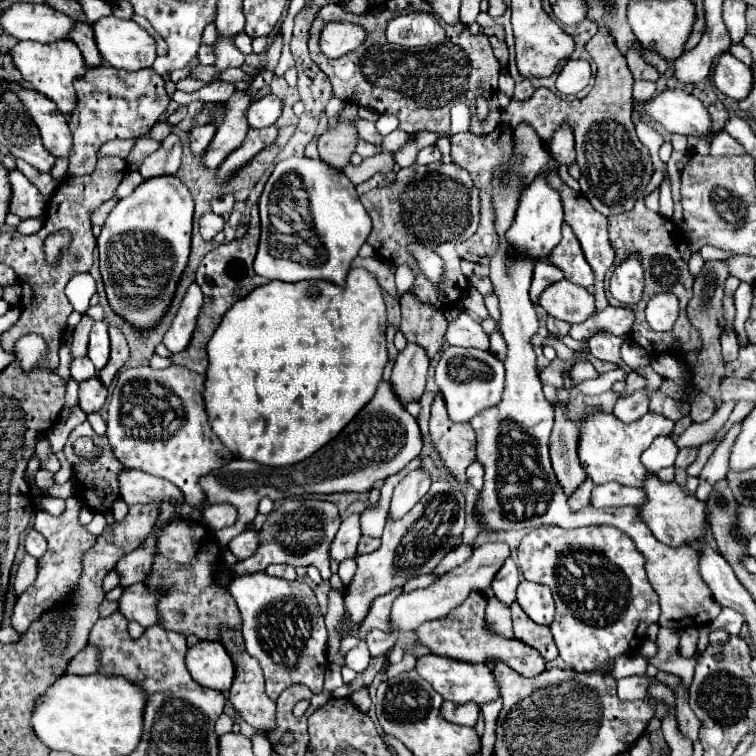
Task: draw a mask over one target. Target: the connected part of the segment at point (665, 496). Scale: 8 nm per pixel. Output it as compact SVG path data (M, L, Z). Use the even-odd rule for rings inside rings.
M653 474L643 484L647 492L647 502L641 508L643 522L651 528L655 538L667 546L683 546L691 542L703 542L705 538L705 524L707 524L707 504L689 496L677 482L661 482Z

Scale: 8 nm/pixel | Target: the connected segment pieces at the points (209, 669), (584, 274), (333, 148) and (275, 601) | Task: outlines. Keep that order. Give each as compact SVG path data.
M201 640L185 654L185 664L197 684L225 692L231 688L235 668L221 642Z
M563 224L563 238L561 242L555 246L555 250L551 250L551 254L547 256L547 260L557 266L559 270L563 270L565 278L573 284L591 288L595 278L593 278L593 270L587 264L587 260L583 258L583 250L579 240L575 238L571 226Z
M341 120L335 126L327 128L317 144L319 144L319 158L327 162L329 166L335 166L337 170L343 170L345 164L349 164L351 154L355 152L357 144L357 128L353 120Z
M259 572L233 578L229 592L243 618L245 648L261 662L265 674L265 694L277 702L279 694L293 684L303 684L311 692L321 692L323 676L329 666L327 630L313 590L305 582L287 582Z

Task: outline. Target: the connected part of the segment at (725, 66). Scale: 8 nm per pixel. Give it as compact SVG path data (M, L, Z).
M725 52L723 56L719 56L719 62L717 62L715 74L713 74L713 82L725 96L741 100L751 90L753 74L751 74L749 66L745 66L741 60L737 60L731 52Z

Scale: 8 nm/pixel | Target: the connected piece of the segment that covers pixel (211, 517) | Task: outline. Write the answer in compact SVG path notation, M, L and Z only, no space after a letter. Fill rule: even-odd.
M227 502L211 504L211 506L205 506L205 510L203 510L203 520L205 520L213 530L221 530L221 528L225 528L225 526L235 524L235 520L237 520L237 510L235 510L235 506L227 504Z

